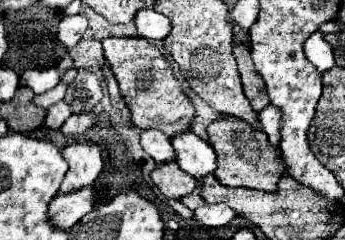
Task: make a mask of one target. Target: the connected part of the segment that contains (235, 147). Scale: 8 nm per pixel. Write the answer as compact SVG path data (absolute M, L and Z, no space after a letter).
M224 115L208 125L208 137L210 145L216 151L218 167L214 171L214 177L228 187L250 187L250 189L262 189L262 191L276 191L276 183L282 177L286 165L276 155L276 149L268 143L266 133L254 129L244 119L234 119L232 115Z

